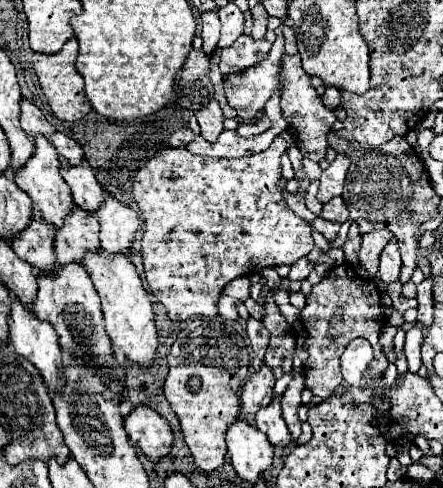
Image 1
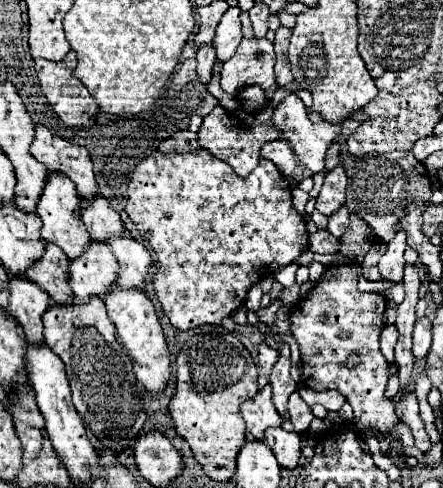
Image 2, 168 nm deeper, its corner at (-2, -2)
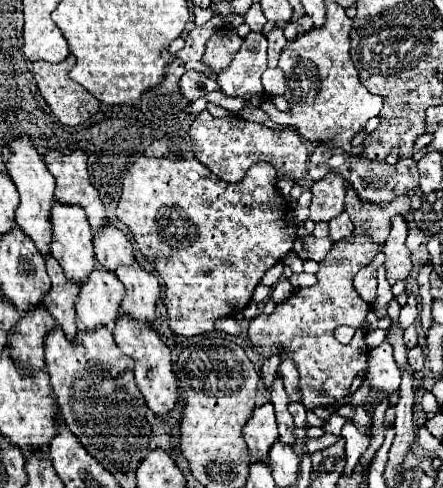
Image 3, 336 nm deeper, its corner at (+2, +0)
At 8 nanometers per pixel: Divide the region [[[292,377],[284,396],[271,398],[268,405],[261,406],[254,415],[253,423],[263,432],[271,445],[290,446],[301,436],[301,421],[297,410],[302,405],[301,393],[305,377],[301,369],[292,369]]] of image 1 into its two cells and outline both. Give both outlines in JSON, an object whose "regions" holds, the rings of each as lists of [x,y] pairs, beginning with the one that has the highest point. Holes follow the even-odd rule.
{"regions":[[[[292,369],[292,377],[287,390],[284,392],[281,400],[282,416],[285,419],[289,434],[292,442],[296,443],[299,436],[301,436],[301,421],[297,415],[297,410],[302,405],[301,393],[305,385],[305,377],[303,377],[303,371],[301,369]]],[[[280,396],[271,398],[268,405],[257,410],[252,421],[255,427],[266,435],[271,445],[290,446],[293,442],[282,416],[281,400]]]]}

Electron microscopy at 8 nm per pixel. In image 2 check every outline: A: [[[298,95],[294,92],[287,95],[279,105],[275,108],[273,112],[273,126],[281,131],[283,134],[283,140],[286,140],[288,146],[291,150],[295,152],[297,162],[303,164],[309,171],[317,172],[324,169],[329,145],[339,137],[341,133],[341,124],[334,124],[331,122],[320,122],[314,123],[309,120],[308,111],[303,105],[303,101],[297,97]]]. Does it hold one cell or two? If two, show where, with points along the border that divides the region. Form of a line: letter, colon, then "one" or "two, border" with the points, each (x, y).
A: one

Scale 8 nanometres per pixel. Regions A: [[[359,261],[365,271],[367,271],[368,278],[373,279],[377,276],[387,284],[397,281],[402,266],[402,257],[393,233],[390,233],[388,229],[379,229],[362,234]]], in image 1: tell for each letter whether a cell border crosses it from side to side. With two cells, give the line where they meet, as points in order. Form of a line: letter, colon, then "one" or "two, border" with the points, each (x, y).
A: two, border (394, 238), (391, 238), (386, 243), (380, 253), (377, 276)

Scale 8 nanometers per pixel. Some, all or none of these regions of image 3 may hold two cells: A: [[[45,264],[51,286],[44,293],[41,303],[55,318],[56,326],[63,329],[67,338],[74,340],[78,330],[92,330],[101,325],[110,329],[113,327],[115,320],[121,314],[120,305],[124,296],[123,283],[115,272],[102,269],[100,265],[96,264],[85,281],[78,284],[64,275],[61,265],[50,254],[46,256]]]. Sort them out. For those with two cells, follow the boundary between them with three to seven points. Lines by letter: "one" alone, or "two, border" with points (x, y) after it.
A: two, border (79, 284), (73, 305), (78, 329)

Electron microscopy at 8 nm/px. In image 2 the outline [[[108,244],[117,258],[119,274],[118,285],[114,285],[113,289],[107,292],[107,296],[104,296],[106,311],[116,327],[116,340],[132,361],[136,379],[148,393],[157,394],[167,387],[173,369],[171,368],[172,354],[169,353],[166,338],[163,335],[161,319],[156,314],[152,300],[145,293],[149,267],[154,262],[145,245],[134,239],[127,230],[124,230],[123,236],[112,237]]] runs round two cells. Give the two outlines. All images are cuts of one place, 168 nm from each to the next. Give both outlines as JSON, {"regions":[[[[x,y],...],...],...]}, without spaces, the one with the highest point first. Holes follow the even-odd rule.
{"regions":[[[[124,230],[123,236],[112,237],[108,244],[119,265],[118,287],[145,292],[149,267],[154,263],[145,245],[134,239],[127,230]]],[[[114,285],[113,289],[107,292],[107,296],[104,296],[104,303],[108,317],[116,327],[116,340],[122,346],[122,350],[129,355],[136,379],[148,393],[157,394],[163,391],[173,373],[172,354],[169,353],[163,335],[164,328],[152,300],[145,292],[138,289],[123,290],[118,285]]]]}

